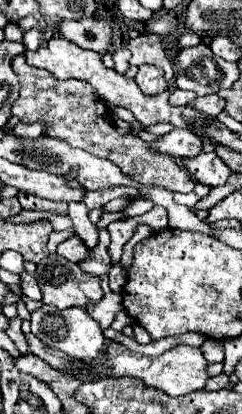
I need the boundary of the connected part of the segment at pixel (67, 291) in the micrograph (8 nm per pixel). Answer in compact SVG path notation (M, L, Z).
M57 253L37 265L35 279L43 293L43 303L57 309L85 307L89 301L99 301L103 297L97 277L85 275L77 263Z

